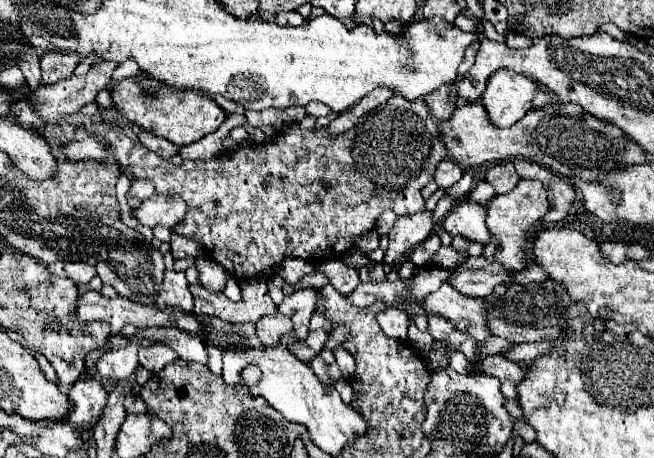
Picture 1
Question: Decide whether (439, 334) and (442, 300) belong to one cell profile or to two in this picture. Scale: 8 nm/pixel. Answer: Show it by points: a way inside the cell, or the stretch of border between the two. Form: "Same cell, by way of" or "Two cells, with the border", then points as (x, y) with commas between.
Two cells, with the border (428, 314), (447, 317), (448, 320), (453, 321), (453, 323), (455, 324), (455, 329)

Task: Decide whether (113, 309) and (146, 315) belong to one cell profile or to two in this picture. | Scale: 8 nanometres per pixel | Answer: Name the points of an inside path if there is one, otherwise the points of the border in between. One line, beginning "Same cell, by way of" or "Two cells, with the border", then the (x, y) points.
Same cell, by way of (130, 314)

